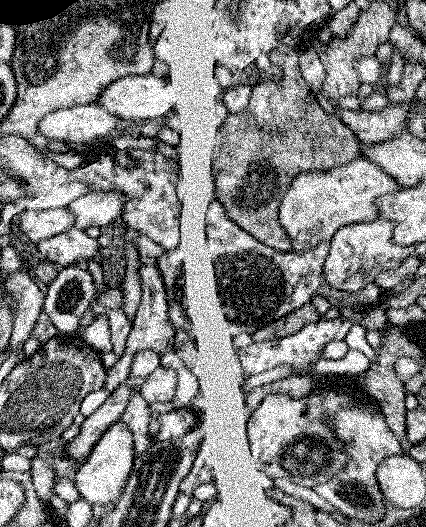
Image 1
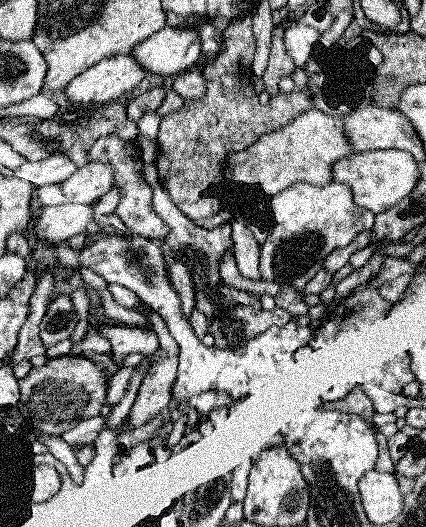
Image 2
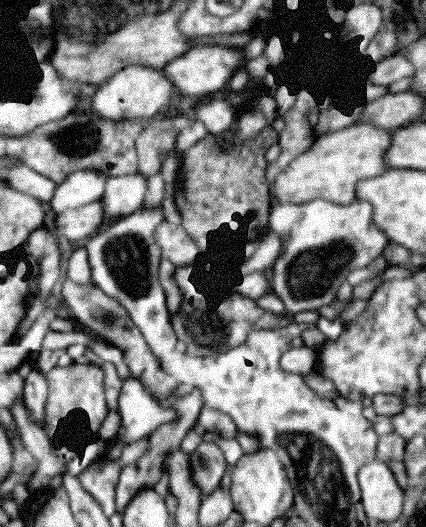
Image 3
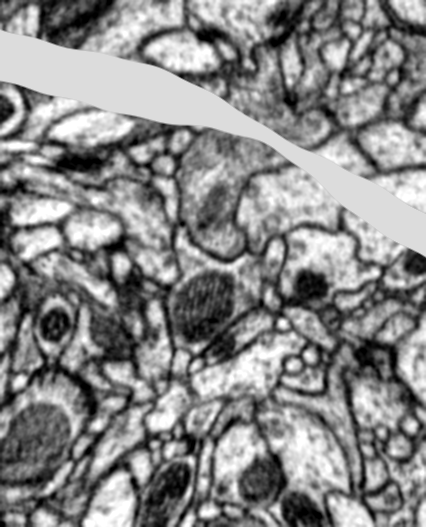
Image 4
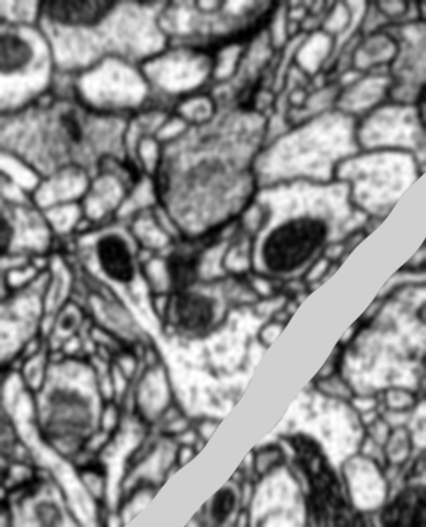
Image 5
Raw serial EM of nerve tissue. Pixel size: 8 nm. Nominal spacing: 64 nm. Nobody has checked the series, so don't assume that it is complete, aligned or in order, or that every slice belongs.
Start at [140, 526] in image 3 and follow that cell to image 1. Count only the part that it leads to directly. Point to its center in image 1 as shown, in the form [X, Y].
[105, 472]

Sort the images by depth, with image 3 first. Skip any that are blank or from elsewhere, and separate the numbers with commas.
3, 5, 2, 4, 1

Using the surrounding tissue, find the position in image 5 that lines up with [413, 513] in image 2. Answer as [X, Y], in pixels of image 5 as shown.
[395, 497]

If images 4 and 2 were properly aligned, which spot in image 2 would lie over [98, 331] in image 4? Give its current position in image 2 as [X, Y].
[111, 308]

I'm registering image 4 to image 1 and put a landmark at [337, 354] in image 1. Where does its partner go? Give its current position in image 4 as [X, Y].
[294, 370]

